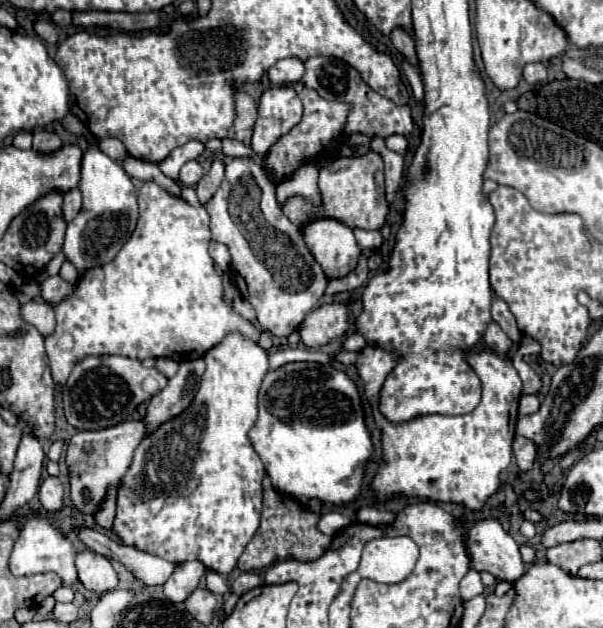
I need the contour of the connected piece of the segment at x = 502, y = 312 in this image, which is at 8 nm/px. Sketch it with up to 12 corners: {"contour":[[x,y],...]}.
{"contour":[[492,295],[492,319],[514,343],[520,329],[506,301]]}

